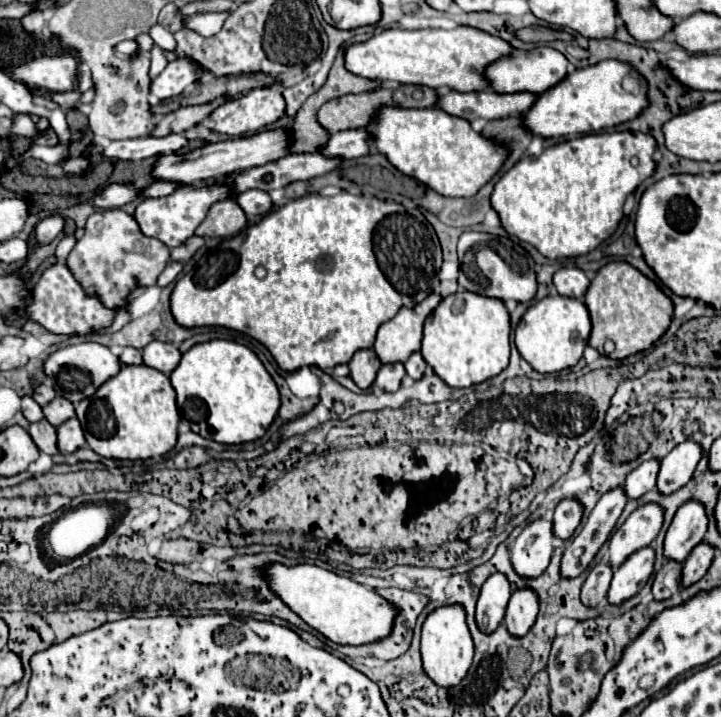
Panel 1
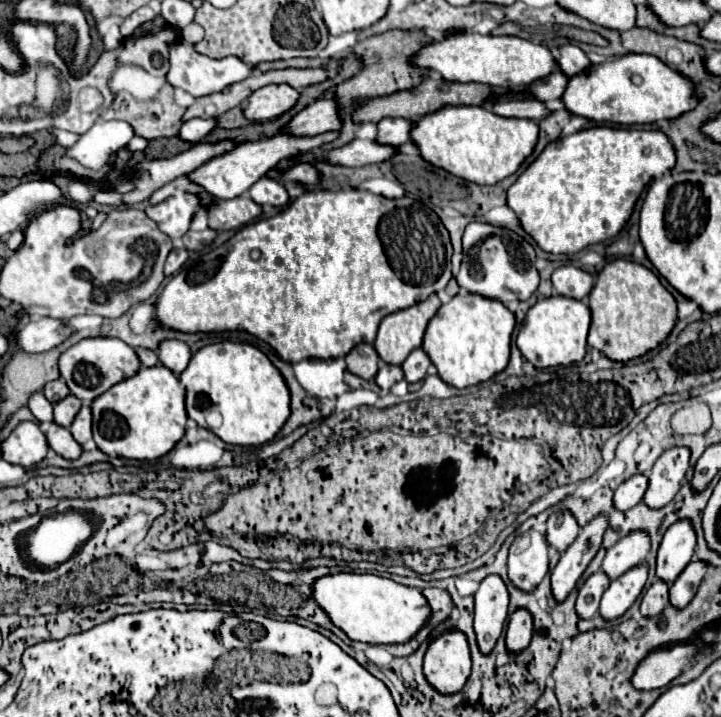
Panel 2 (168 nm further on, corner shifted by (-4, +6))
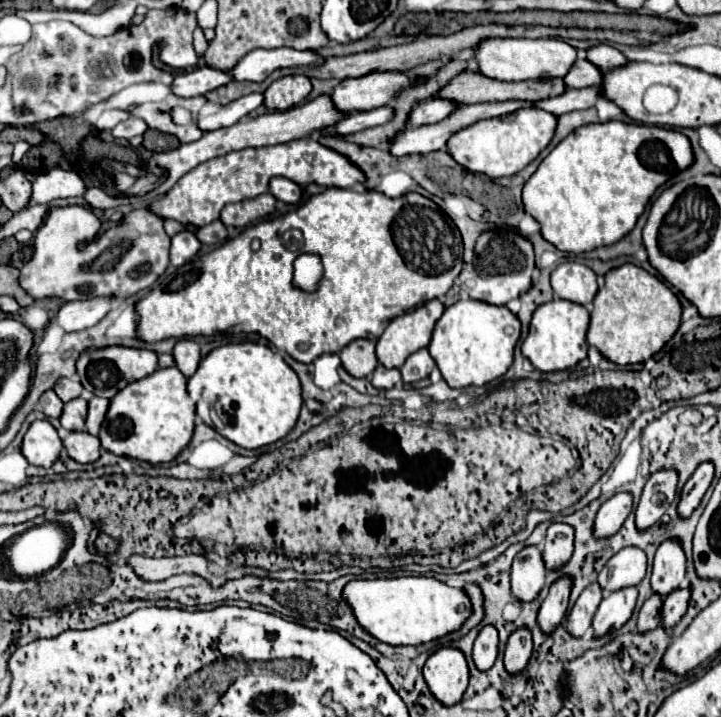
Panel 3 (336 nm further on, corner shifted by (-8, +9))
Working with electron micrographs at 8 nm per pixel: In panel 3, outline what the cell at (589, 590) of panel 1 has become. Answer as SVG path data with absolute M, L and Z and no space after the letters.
M593 581L593 585L589 585L581 595L579 599L575 601L571 613L569 613L569 619L567 619L567 631L575 637L581 637L587 633L587 629L591 627L591 621L593 621L593 615L601 603L601 597L603 597L603 591L601 591L601 585L597 585L597 581Z

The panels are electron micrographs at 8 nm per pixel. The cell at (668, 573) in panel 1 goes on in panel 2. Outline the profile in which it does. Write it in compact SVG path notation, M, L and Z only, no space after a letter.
M657 580L643 596L641 600L641 614L645 618L653 618L657 614L663 612L663 608L669 604L669 586L661 584L661 580Z

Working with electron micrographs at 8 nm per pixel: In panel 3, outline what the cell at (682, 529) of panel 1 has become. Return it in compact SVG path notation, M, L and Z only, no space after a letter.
M671 537L669 541L663 541L653 561L653 575L651 575L653 591L663 597L669 595L683 583L685 569L687 569L687 557L681 545L677 545L677 539Z

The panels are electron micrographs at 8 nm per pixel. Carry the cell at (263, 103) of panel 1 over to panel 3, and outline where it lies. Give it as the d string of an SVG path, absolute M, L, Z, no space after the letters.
M287 75L269 85L263 93L263 105L269 111L285 111L295 105L301 105L311 93L311 81L305 75Z

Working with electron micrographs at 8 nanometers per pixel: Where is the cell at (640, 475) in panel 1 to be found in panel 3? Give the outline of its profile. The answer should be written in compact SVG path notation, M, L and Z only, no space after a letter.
M617 493L611 499L607 499L595 519L595 535L597 537L609 537L617 533L617 529L623 525L627 515L633 509L633 495L631 493Z

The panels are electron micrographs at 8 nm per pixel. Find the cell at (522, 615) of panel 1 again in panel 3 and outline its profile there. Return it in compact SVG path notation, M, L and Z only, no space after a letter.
M521 627L515 629L507 641L507 649L505 649L505 669L509 673L519 673L525 669L529 657L531 657L531 649L533 649L533 641L531 641L531 633L529 629Z

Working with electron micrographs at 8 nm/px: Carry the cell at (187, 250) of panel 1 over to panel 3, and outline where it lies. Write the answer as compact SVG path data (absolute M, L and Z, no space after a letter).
M213 221L205 227L201 227L195 235L203 245L217 245L217 243L223 243L227 239L227 229L221 221Z

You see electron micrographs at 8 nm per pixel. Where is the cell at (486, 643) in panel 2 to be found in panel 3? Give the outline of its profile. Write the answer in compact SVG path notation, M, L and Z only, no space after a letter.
M485 625L473 645L473 661L477 665L477 669L485 671L489 667L493 667L495 659L497 659L497 647L499 647L499 635L497 629L493 625Z

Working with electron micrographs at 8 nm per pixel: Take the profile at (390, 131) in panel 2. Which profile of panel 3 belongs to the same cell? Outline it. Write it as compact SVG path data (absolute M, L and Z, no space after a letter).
M427 99L427 101L417 103L411 109L411 113L407 117L407 123L409 125L437 123L437 121L445 119L447 115L451 115L455 109L457 109L457 105L451 103L451 101L445 101L445 99Z

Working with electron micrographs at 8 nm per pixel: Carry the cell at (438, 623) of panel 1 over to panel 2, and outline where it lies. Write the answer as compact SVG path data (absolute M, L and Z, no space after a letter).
M457 630L429 644L423 674L439 694L457 694L471 674L471 654L465 636Z

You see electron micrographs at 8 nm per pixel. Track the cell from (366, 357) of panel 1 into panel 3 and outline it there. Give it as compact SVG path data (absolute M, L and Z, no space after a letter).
M355 339L351 341L341 353L341 363L353 377L371 377L373 369L377 367L375 343L369 339Z

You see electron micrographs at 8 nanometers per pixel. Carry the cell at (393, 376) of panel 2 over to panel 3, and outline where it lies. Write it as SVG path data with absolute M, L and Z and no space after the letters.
M377 365L373 379L371 379L373 387L377 387L377 389L391 389L399 381L401 381L401 371L399 369L387 369L383 365Z

